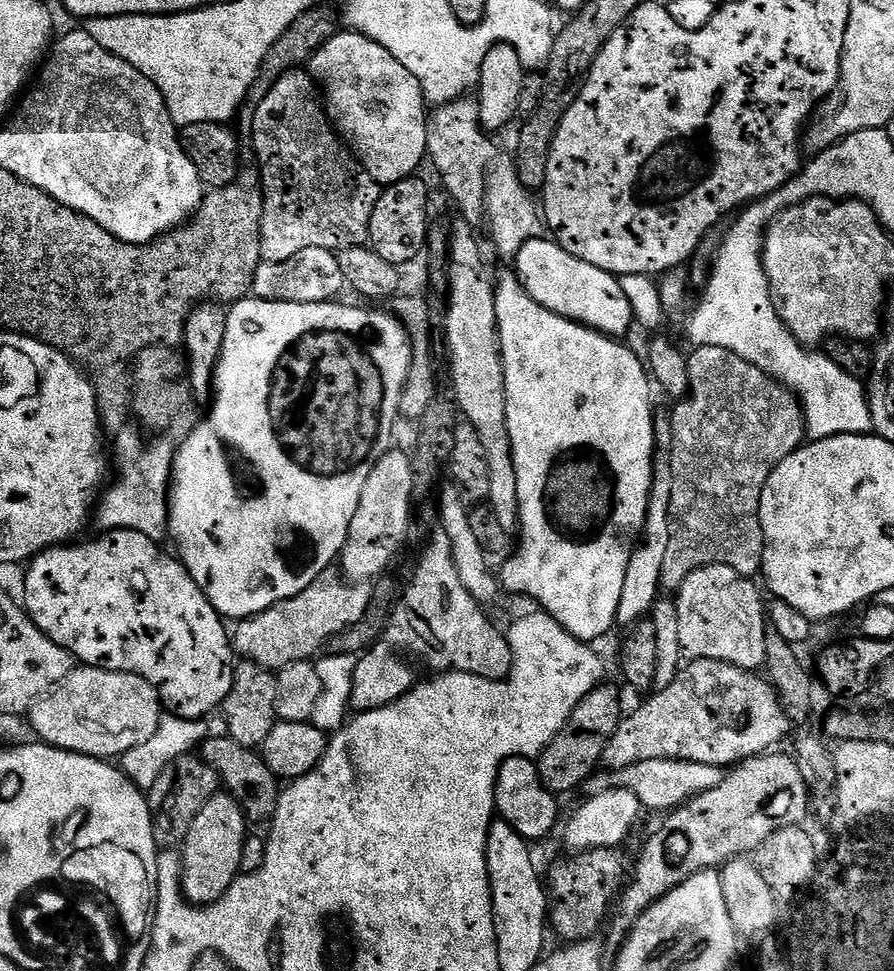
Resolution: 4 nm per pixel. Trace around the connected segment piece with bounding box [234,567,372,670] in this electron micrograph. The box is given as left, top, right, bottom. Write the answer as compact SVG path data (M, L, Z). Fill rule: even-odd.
M335 567L326 569L302 594L294 594L294 598L286 598L266 610L262 610L256 616L249 616L247 620L241 620L234 628L234 648L243 659L253 660L263 668L279 670L290 666L294 662L303 660L311 661L317 655L316 651L327 645L328 639L358 622L362 614L366 614L366 606L372 597L371 591L363 583L349 582Z

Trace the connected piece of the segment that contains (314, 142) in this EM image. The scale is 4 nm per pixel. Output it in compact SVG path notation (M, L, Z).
M304 70L282 73L255 109L250 143L264 187L260 223L261 257L270 262L286 262L286 258L294 258L298 250L339 250L367 245L370 214L374 214L382 188L374 178L370 178L370 174L366 174L360 161L338 135L325 105L318 99L318 89L311 75Z

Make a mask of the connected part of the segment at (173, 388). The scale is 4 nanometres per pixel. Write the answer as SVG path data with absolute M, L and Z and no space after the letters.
M151 344L149 348L143 348L136 355L135 360L130 365L130 387L132 390L132 404L130 412L133 417L136 416L148 428L153 428L153 433L164 434L168 427L176 420L176 415L184 408L187 400L193 399L192 384L188 381L188 366L179 351L175 347L166 344Z

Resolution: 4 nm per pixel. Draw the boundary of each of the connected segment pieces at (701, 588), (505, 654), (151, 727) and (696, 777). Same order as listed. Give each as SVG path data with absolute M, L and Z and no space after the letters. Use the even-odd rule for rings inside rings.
M715 564L694 570L682 582L674 599L678 606L678 642L681 653L689 661L717 660L745 668L748 672L763 669L766 658L766 604L760 601L760 592L747 576L738 574L730 566Z
M443 530L428 540L428 545L420 552L420 561L412 572L412 581L408 589L403 589L402 595L397 599L392 615L388 617L388 627L384 629L383 637L372 645L371 649L359 657L354 666L352 675L352 702L351 707L357 713L378 710L382 706L392 704L398 698L405 696L417 683L418 677L412 673L410 665L404 661L400 652L409 652L417 656L433 673L465 672L474 674L478 678L487 680L507 680L512 673L512 651L508 645L507 635L500 632L488 621L485 609L473 598L470 590L458 582L458 570L454 570L454 558L450 550L450 538L446 538Z
M76 666L33 703L26 720L32 723L43 743L67 752L110 760L151 738L163 714L156 688L141 676Z
M651 760L650 762L638 762L634 766L626 766L626 770L609 772L597 771L584 784L583 791L588 796L597 796L603 792L609 792L611 788L625 788L630 790L638 802L645 809L653 808L659 814L679 808L693 796L701 796L706 790L714 790L718 782L722 782L724 772L714 766L702 766L698 762L686 762L685 760Z

